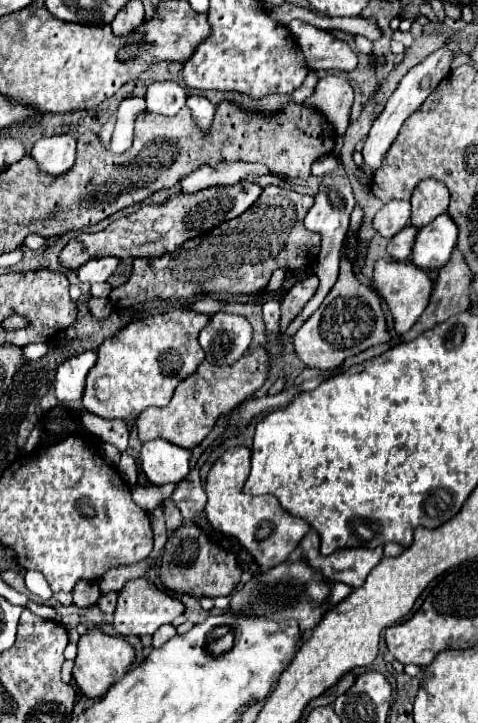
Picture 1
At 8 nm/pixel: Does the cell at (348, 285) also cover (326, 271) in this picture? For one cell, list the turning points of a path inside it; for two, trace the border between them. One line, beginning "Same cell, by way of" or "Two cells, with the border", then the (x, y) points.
Two cells, with the border (304, 322), (316, 312), (324, 298), (330, 293), (330, 290), (333, 290), (334, 284), (336, 284), (339, 278), (340, 256), (342, 250), (346, 247)

